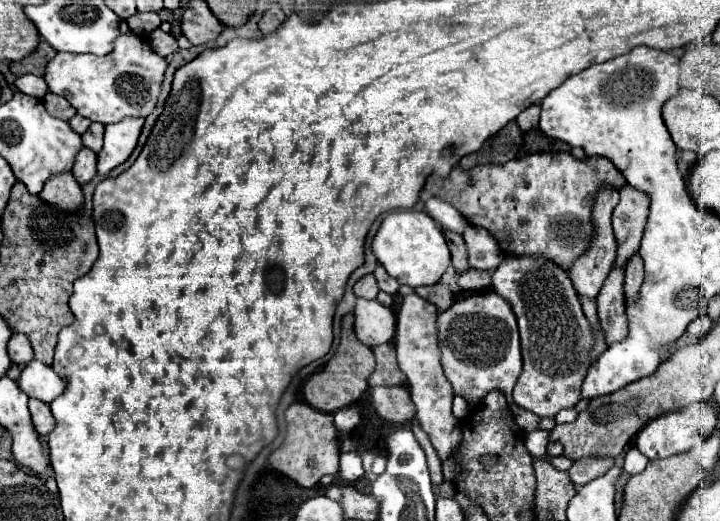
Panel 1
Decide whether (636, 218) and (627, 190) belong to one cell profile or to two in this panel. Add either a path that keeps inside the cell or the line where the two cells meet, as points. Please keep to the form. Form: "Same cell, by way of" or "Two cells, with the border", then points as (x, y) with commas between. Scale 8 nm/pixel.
Same cell, by way of (631, 213)

